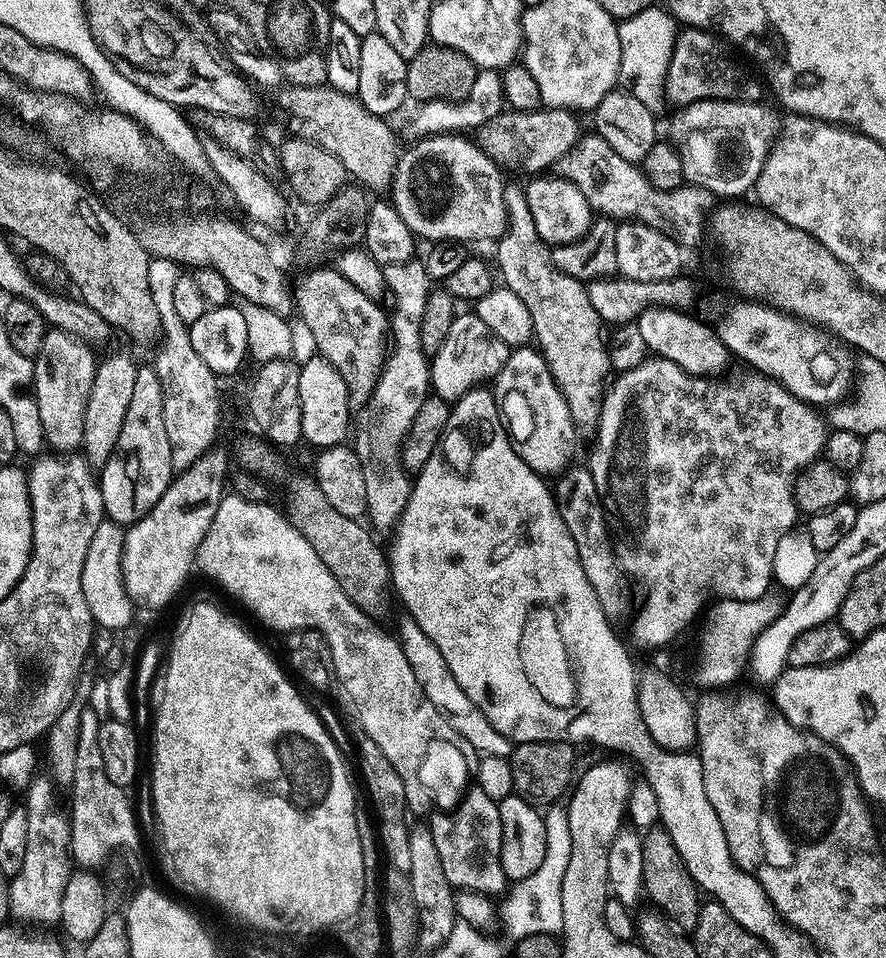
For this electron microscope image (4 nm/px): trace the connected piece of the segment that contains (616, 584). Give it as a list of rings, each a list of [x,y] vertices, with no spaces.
[[[576,467],[559,473],[557,480],[560,481],[554,484],[556,509],[560,511],[562,522],[566,522],[566,530],[570,530],[570,538],[574,538],[574,546],[578,546],[578,562],[582,562],[582,570],[586,570],[586,578],[590,586],[594,586],[602,610],[610,618],[616,618],[624,608],[624,588],[620,585],[622,576],[618,571],[618,561],[610,547],[610,528],[603,508],[597,503],[600,495],[594,486],[594,478],[587,467]]]

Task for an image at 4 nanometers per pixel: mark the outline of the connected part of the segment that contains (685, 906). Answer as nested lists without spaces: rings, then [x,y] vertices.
[[[652,830],[643,839],[642,850],[642,878],[644,879],[644,896],[657,904],[659,911],[673,929],[684,934],[696,931],[698,914],[702,903],[702,893],[697,888],[694,878],[686,870],[682,862],[682,854],[678,854],[678,846],[670,838],[670,834],[663,830]]]

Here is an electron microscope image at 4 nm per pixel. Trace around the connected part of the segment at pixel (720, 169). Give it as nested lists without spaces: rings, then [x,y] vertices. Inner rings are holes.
[[[703,99],[685,105],[670,128],[671,139],[682,158],[685,181],[693,188],[705,188],[713,197],[751,193],[762,166],[782,131],[782,120],[761,102]]]

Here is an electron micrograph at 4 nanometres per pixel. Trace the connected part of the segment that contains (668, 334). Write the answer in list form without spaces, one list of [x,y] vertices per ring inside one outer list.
[[[651,307],[645,309],[634,323],[653,357],[674,362],[692,376],[713,377],[730,361],[728,348],[718,338],[715,327],[708,325],[707,328],[702,321],[688,315],[692,314],[679,308]]]

